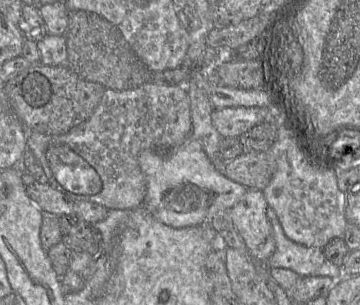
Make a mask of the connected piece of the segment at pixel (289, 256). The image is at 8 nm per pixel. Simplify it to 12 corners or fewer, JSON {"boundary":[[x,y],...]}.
{"boundary":[[275,211],[267,217],[275,239],[268,268],[290,269],[300,277],[339,280],[342,267],[321,248],[287,238]]}

